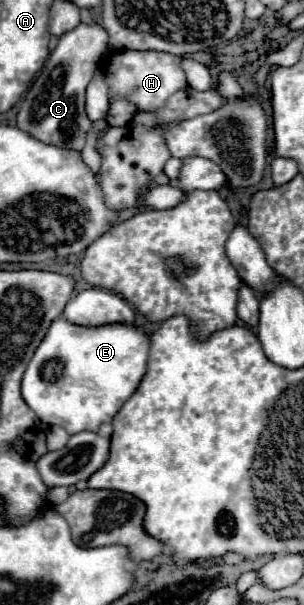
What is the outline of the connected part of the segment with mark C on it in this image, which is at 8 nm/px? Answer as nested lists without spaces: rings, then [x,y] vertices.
[[[80,22],[76,28],[60,36],[56,48],[50,52],[42,72],[30,86],[22,100],[16,126],[30,132],[34,138],[46,144],[58,144],[72,150],[82,150],[86,142],[86,132],[90,130],[90,120],[84,110],[86,86],[94,76],[102,50],[108,48],[106,30],[100,24]]]

